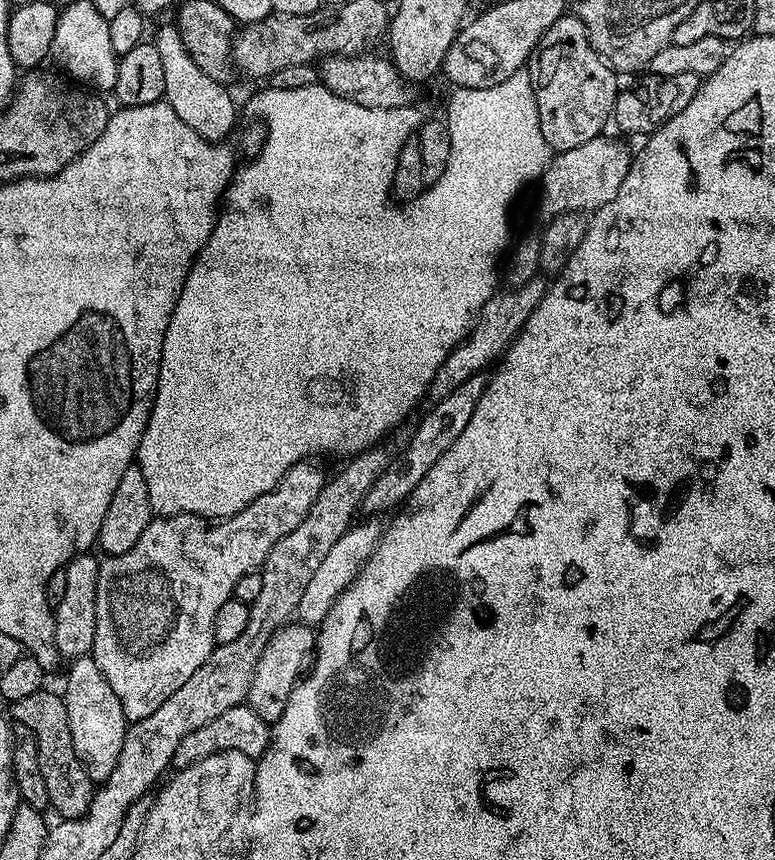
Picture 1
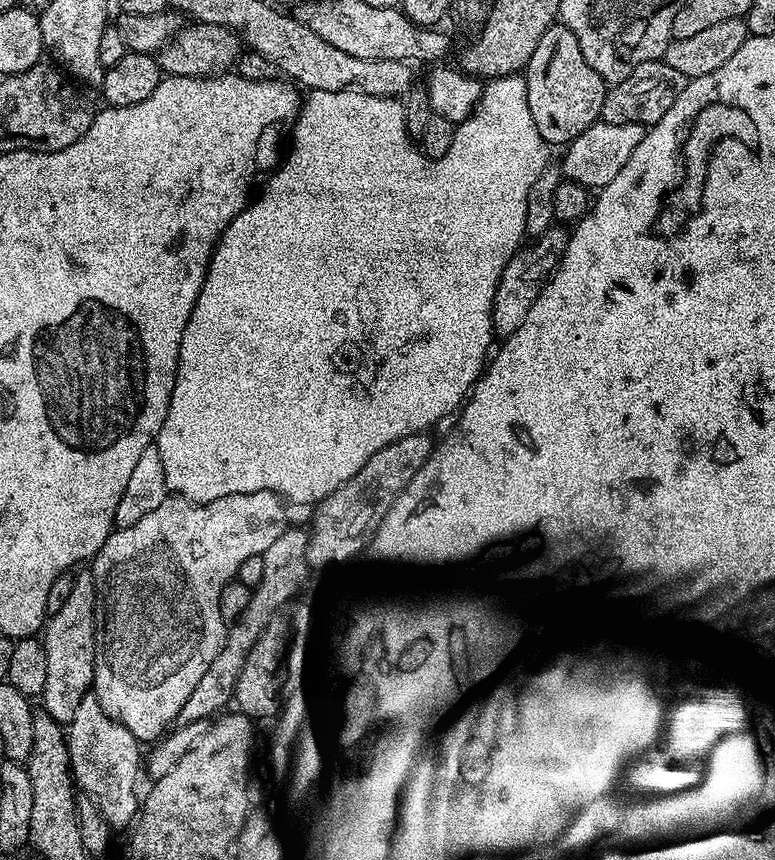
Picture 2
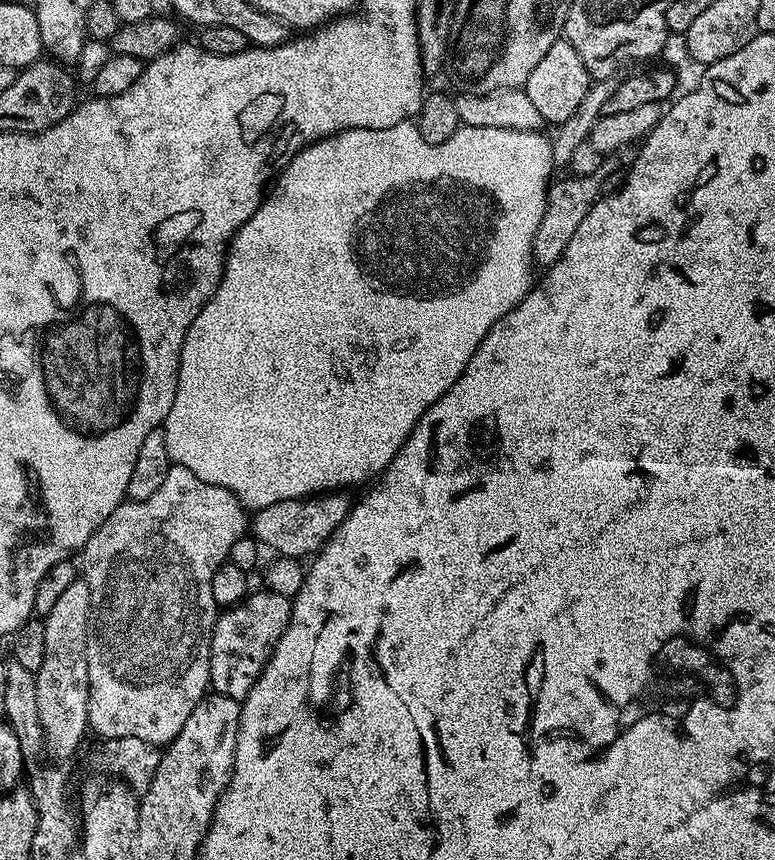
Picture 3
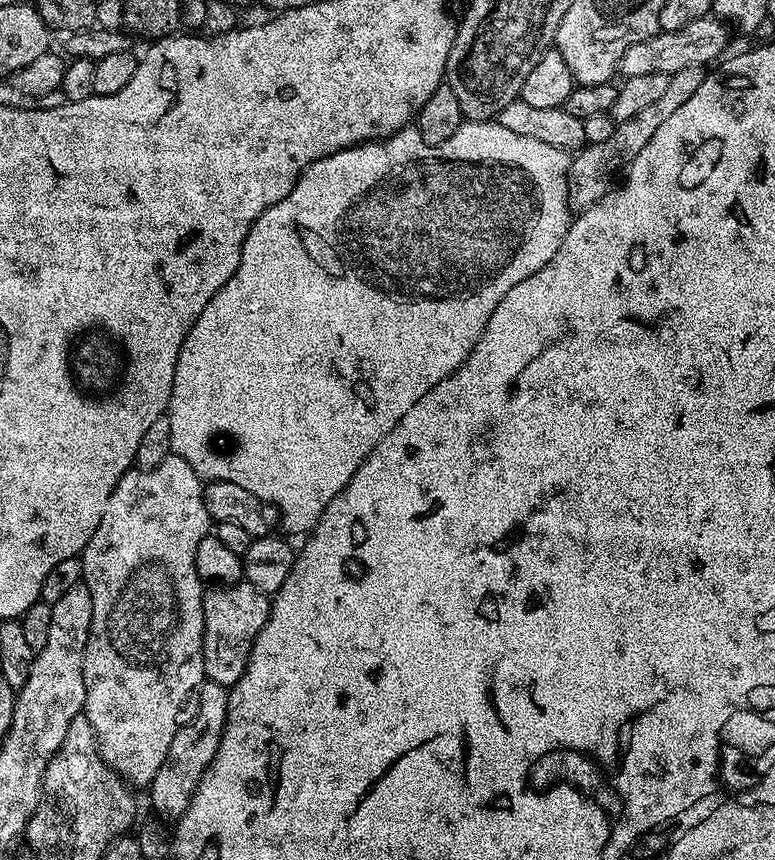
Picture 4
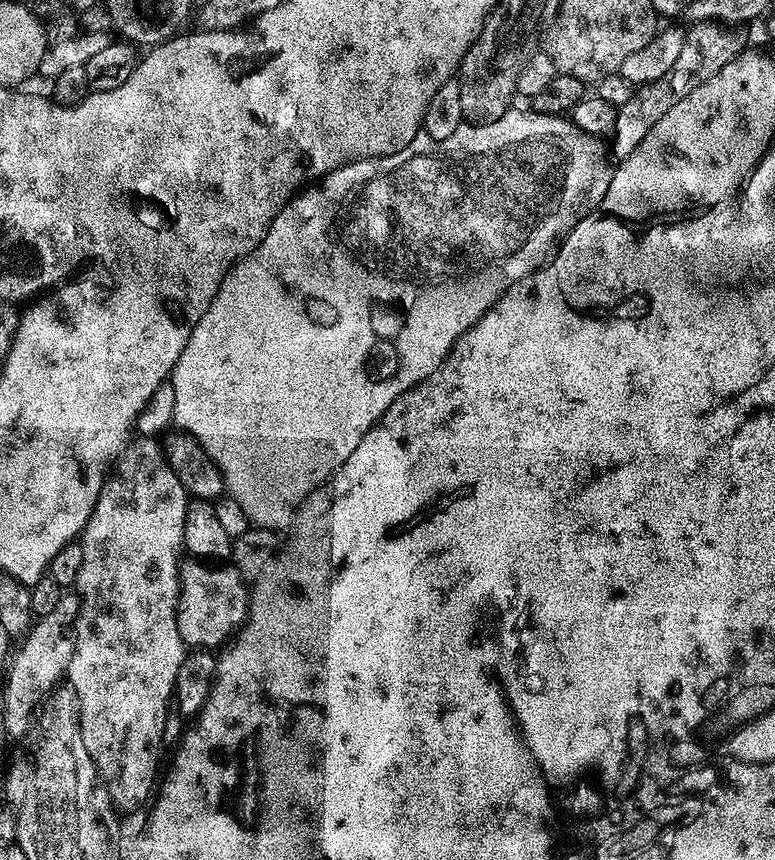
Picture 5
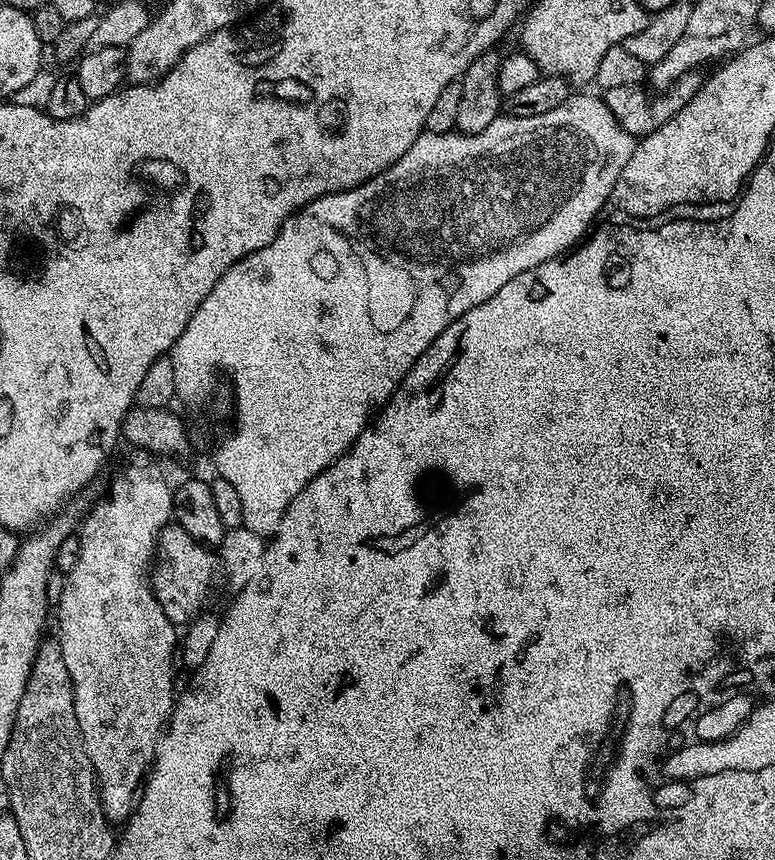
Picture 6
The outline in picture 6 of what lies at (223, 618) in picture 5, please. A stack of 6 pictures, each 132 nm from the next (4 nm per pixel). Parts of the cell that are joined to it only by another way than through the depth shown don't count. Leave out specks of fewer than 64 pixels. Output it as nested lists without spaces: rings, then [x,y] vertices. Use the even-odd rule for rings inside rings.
[[[170,522],[161,530],[156,539],[156,555],[150,568],[152,592],[158,598],[158,606],[166,613],[166,618],[177,626],[187,626],[205,611],[208,591],[212,588],[212,579],[218,572],[218,556],[215,551],[199,544],[182,526]]]

